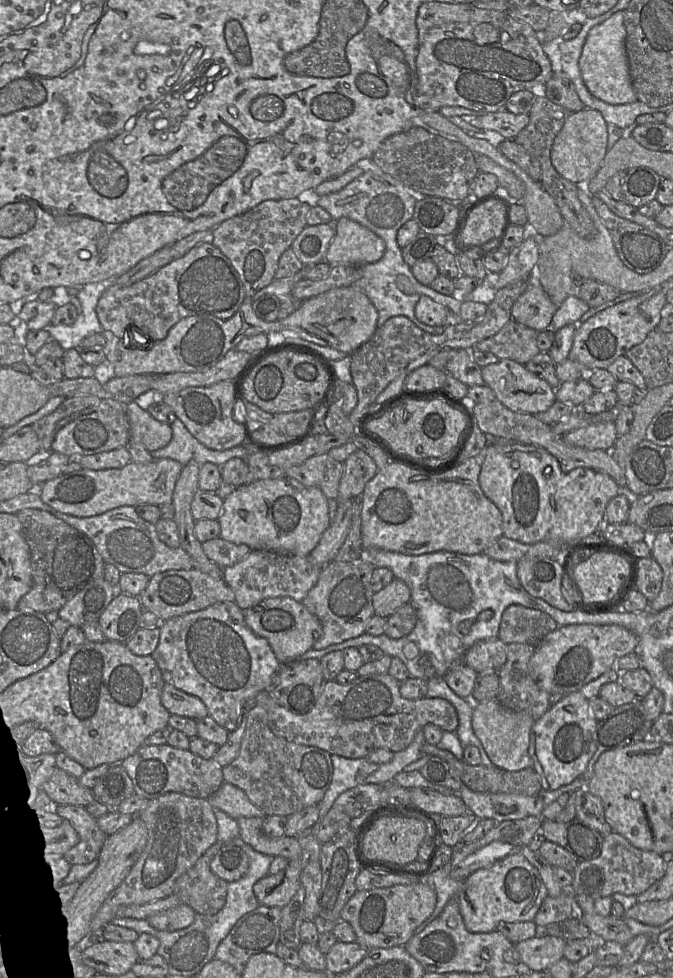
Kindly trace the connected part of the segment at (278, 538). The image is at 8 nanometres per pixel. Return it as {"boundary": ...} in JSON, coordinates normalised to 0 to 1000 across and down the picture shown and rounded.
{"boundary":[[[422,488],[383,491],[358,496],[339,506],[324,529],[327,550],[348,556],[367,557],[373,562],[404,563],[456,570],[490,538],[487,509],[471,498],[458,498],[438,490]]]}

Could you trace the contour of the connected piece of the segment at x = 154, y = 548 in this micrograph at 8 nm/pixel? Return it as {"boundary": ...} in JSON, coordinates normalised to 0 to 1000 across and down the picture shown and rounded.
{"boundary":[[[180,517],[150,527],[111,529],[91,525],[76,518],[76,526],[94,532],[141,557],[158,577],[171,579],[178,586],[214,587],[226,590],[250,583],[282,583],[288,581],[284,570],[269,560],[253,560],[236,549],[230,537],[205,528],[199,518]]]}

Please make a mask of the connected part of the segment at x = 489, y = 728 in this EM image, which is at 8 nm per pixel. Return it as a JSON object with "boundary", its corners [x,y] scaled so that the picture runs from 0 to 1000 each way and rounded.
{"boundary":[[[738,715],[704,720],[703,748],[715,759],[731,781],[752,788],[771,788],[792,784],[785,764],[793,739],[795,736],[788,730],[758,726],[744,721]]]}

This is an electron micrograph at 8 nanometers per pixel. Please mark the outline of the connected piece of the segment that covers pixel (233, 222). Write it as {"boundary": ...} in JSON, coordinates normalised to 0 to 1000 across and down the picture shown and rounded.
{"boundary":[[[447,197],[440,202],[419,204],[394,204],[370,216],[334,225],[321,231],[314,237],[314,247],[321,252],[343,268],[354,278],[363,291],[366,307],[371,307],[376,302],[398,292],[409,285],[413,268],[418,261],[432,253],[437,244],[456,231],[456,221],[467,207]]]}

